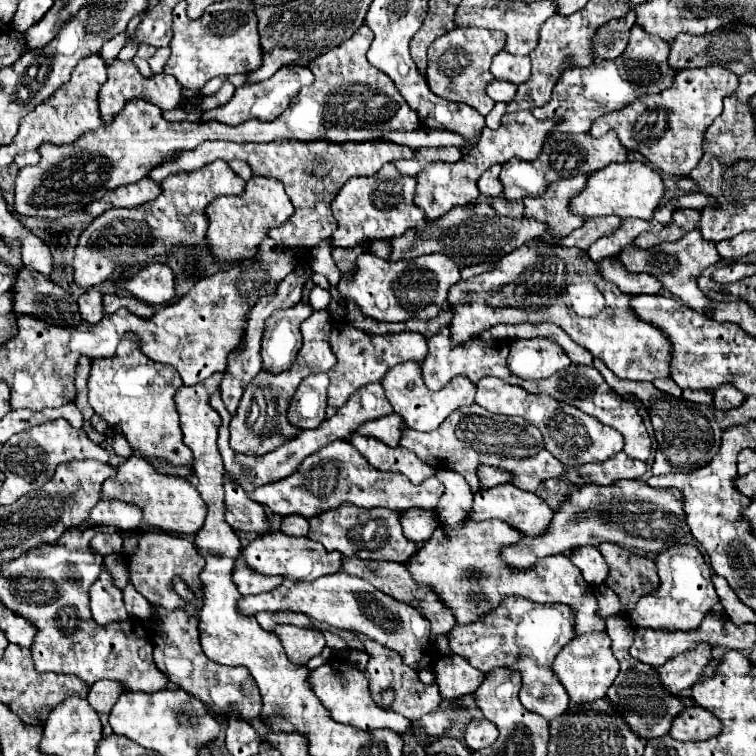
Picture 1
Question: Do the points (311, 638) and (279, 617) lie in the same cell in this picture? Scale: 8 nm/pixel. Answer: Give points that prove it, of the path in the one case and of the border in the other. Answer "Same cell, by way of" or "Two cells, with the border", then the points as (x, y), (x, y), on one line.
Two cells, with the border (274, 631), (275, 627), (277, 627), (278, 624), (291, 624), (302, 628), (313, 628), (316, 626)

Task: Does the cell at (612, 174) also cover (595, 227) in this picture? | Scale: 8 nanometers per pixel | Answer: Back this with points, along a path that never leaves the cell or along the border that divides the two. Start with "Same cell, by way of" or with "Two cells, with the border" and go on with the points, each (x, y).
Two cells, with the border (585, 219), (609, 215), (619, 216), (623, 219)

